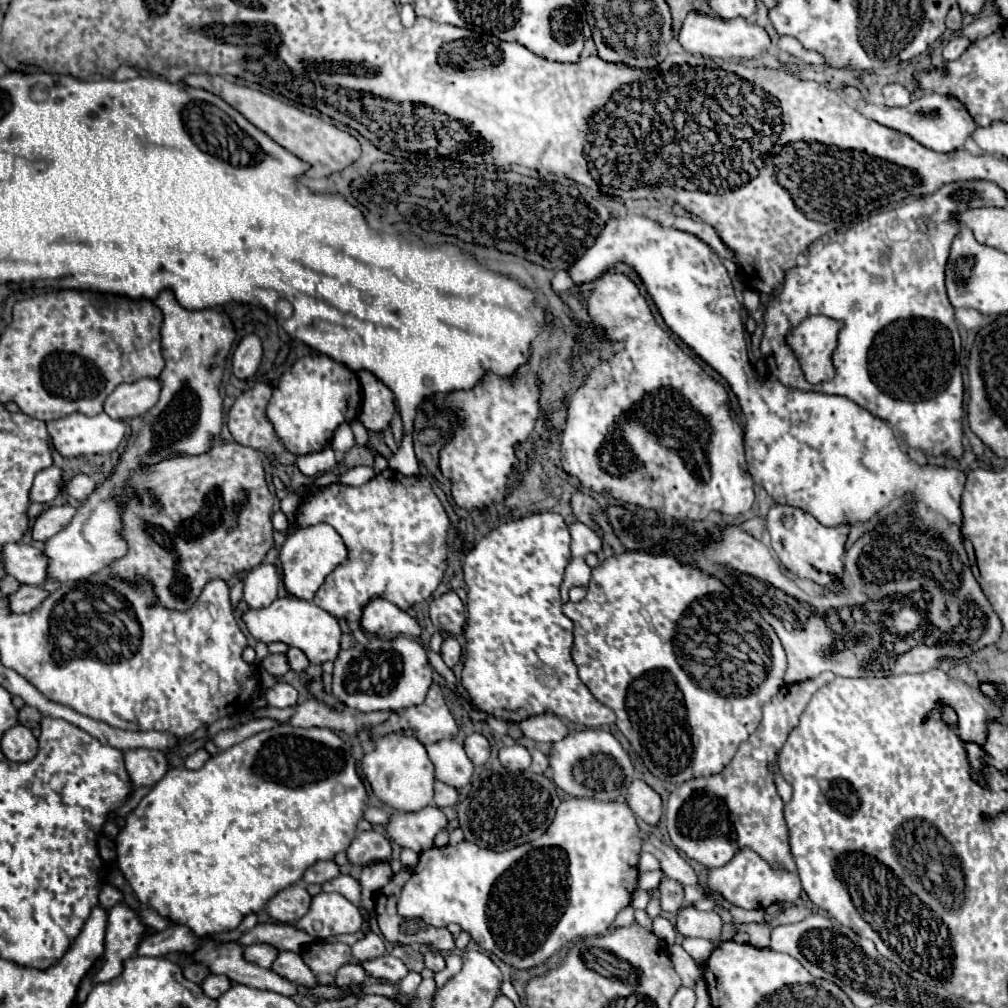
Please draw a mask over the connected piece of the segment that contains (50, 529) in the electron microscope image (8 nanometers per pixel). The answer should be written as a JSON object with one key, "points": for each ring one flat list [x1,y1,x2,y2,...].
{"points":[[60,505,60,507,44,509,32,527,32,537,36,541,48,541,52,535,56,535,64,527,68,527,74,513,76,513,76,509,72,505]]}

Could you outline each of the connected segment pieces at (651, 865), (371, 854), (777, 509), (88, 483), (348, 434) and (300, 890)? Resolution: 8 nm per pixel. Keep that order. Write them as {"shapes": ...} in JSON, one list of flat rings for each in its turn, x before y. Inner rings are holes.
{"shapes":[[[642,853,640,855,640,865,638,865,640,871,656,871,658,867,660,867,660,863,652,853]],[[364,831,352,841,346,853,352,865,364,867,376,861,390,861,392,847,390,847,390,839,380,831]],[[774,505,766,515,766,529,772,539,772,549,780,557,782,565,796,573,800,579,812,579,818,585,828,585,834,581,834,575,844,571,844,543,848,539,848,525,824,527,810,513,790,505]],[[76,475,66,483,66,493,76,499,76,501,84,501,96,487,96,481,88,475]],[[342,423,340,429,336,429,330,447,334,451,338,451,338,453,346,453,346,451,350,451,354,447,354,433,352,433,348,423]],[[296,883,282,889,280,893,276,893,266,905,268,915,274,921,288,923,288,925,296,923,308,909,310,909,310,895,304,887,300,887]]]}

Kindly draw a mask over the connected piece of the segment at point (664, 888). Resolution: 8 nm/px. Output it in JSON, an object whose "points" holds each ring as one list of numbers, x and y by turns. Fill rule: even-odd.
{"points":[[664,877,660,883,660,895,662,895,662,909,676,913,682,907,684,901,684,891,682,891,682,883]]}

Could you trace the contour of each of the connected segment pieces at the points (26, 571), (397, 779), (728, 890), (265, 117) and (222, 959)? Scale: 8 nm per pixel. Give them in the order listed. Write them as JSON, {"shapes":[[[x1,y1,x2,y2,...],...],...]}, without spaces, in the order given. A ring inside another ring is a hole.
{"shapes":[[[6,545,4,565,12,577,26,585,42,585,48,579,48,557,32,545]],[[388,735,376,741,376,747,362,759,362,771,372,785,374,795,400,813,414,813,434,803,434,765,416,737]],[[740,849,726,865,708,869,706,889,720,893,726,901,742,909,760,909,760,855,750,849]],[[186,75,182,79,182,83,190,85,190,87,206,89,206,91,218,95,230,107,240,111,250,123,254,123,258,129,262,129,266,135,270,135,276,143,280,143,284,149,288,149,302,161,308,161,312,165,312,169,304,177,312,177,312,179,326,177,330,173,346,169,348,165,356,163,360,157,360,143,356,141,356,137,338,129,334,123,324,123,320,117,308,115,308,113,296,109,294,105,282,103,270,95,264,95,262,91,238,85,238,83,230,83,218,75]],[[206,943,194,953,194,959,206,963,212,973,230,977,234,983,242,983,260,991,274,991,286,997,294,997,298,993,296,983,272,973,272,969,262,969,246,961,242,945,238,943]]]}

